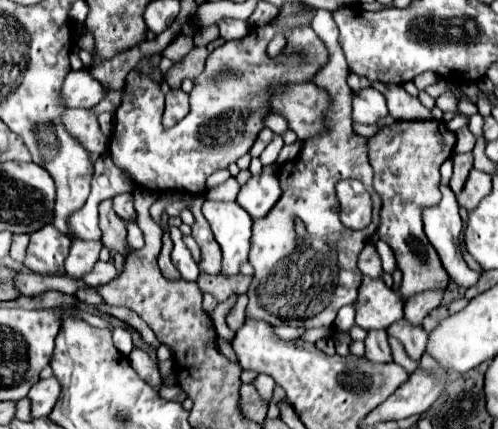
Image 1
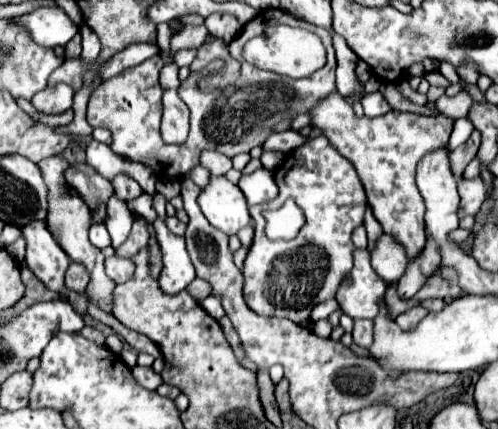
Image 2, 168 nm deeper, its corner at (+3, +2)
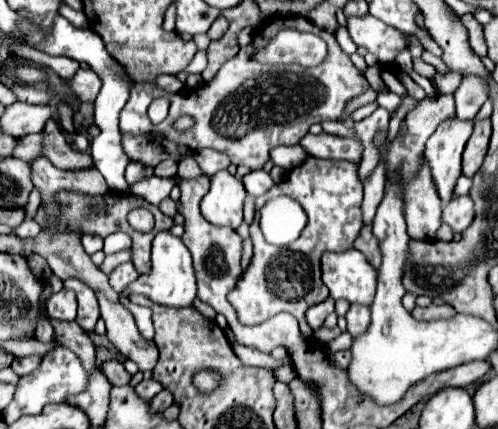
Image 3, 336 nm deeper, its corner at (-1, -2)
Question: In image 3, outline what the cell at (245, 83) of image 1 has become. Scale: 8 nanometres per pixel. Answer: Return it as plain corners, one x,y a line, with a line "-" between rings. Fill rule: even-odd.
285,16
273,18
271,24
259,28
255,38
239,48
239,52
227,60
213,80
201,84
195,90
171,94
159,88
155,82
135,82
131,88
131,96
125,108
119,114
119,130
121,134
159,134
175,144
185,144
193,152
203,148
213,148
219,152
229,152
235,166
245,164
253,170
263,168
269,160
269,150
275,146
291,146
301,140
309,132
311,124
319,124
323,120
337,120
343,112
347,100
359,96
369,88
369,82
361,76
361,72
353,66
351,58
341,52
335,36
323,28
317,28
303,16
-
281,28
295,28
303,32
321,34
321,38
329,46
329,54
325,62
313,70
303,68
265,68
253,60
249,60
251,52
265,46
273,34
-
167,96
171,100
169,116
161,124
153,124
147,118
147,106
153,98
-
189,114
195,118
195,126
185,132
173,132
171,124
177,116

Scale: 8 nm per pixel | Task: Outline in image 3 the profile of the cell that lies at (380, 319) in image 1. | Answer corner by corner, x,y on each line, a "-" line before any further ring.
351,248
349,252
327,252
323,256
323,282
335,300
371,306
377,286
377,270
365,256

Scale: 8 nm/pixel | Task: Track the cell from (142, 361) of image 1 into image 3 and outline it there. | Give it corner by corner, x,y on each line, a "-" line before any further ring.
141,380
137,386
135,386
135,390
139,392
139,396
141,398
147,398
147,400
151,400
155,394
159,394
163,388
161,388
161,384
157,382
157,380

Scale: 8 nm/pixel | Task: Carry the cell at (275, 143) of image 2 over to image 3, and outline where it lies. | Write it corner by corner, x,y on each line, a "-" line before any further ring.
321,132
319,136
307,134
301,138
299,146
309,154
317,158
337,158
337,160
353,160
361,162
361,152
363,146
357,138
343,138
343,136
333,136
327,132

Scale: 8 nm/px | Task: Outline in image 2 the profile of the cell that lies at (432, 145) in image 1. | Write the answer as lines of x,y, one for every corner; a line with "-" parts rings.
337,92
321,100
309,114
313,118
311,126
323,128
341,156
353,162
367,192
367,202
381,222
383,232
393,234
405,246
407,256
415,258
425,246
425,204
415,184
415,166
425,152
435,150
449,140
455,120
445,114
421,116
399,110
389,110
379,118
357,118
351,104

